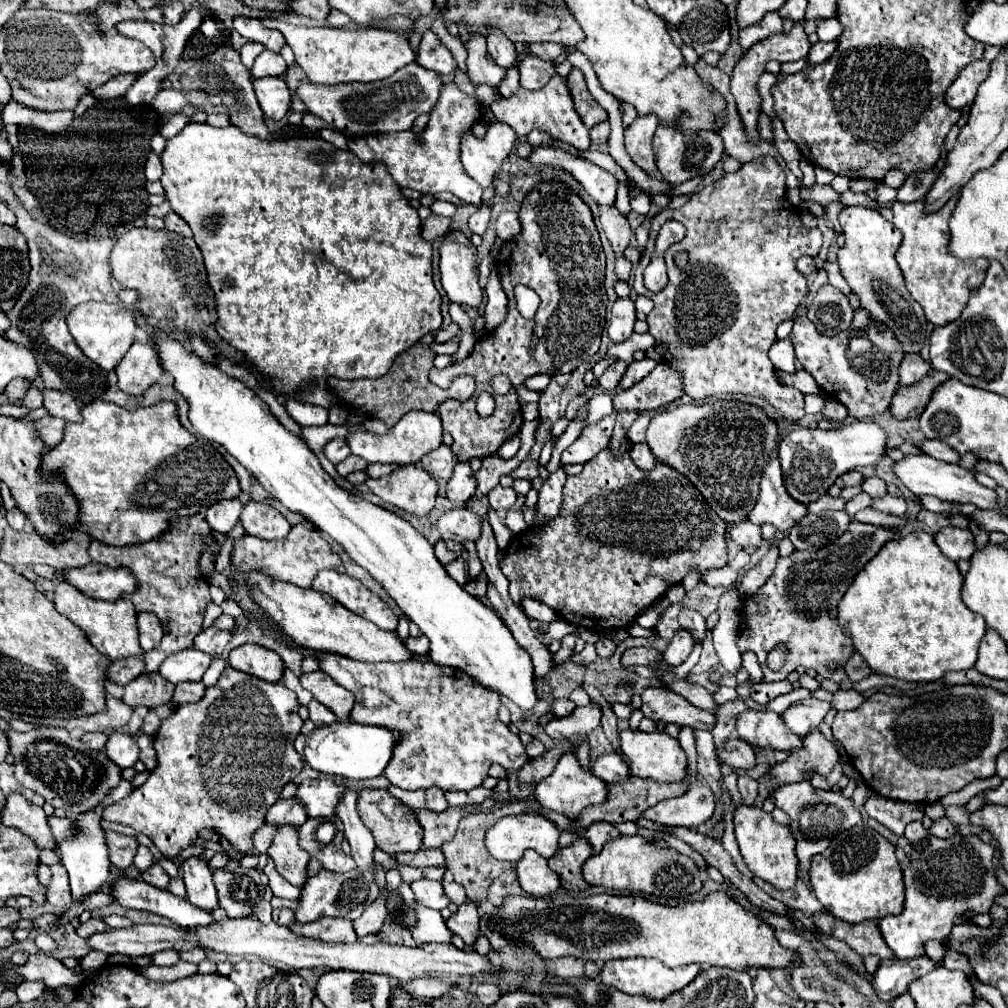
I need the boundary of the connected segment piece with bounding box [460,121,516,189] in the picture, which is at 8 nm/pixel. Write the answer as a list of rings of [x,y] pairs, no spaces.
[[[494,121],[494,135],[476,139],[472,133],[468,133],[462,139],[462,165],[466,173],[486,189],[500,175],[502,161],[510,155],[514,145],[514,129],[510,129],[510,125]]]

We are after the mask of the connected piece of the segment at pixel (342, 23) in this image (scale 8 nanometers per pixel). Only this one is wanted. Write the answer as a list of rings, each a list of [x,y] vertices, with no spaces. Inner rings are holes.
[[[332,9],[332,11],[328,13],[328,17],[326,17],[326,23],[328,23],[328,25],[332,25],[332,27],[343,27],[348,29],[367,28],[366,25],[360,25],[353,22],[348,15],[344,15],[344,13],[336,11],[336,9]]]

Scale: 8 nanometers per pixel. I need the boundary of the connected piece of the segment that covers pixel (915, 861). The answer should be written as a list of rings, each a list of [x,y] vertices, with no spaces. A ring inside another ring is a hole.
[[[954,835],[950,839],[928,837],[926,845],[920,851],[916,851],[916,855],[910,859],[910,867],[904,871],[904,883],[906,883],[904,911],[900,915],[888,915],[878,921],[880,933],[886,941],[886,945],[892,949],[892,953],[898,959],[922,957],[926,941],[930,941],[930,939],[944,941],[964,913],[966,913],[966,917],[972,917],[978,913],[988,913],[994,903],[994,897],[1002,895],[1006,891],[994,877],[994,863],[992,863],[994,857],[996,857],[996,849],[992,845],[982,843],[976,835]]]

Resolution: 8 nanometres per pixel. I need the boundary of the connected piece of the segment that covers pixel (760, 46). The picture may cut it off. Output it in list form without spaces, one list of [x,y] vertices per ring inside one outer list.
[[[796,23],[792,33],[784,35],[784,33],[778,33],[778,35],[770,35],[762,41],[758,41],[756,45],[752,45],[744,57],[736,63],[734,67],[734,73],[732,73],[732,83],[730,83],[730,91],[736,99],[736,107],[738,107],[738,113],[740,113],[740,119],[742,119],[742,125],[744,125],[744,131],[748,135],[748,143],[750,145],[756,145],[760,141],[760,133],[758,133],[758,117],[760,117],[760,107],[762,107],[762,97],[758,93],[758,79],[760,75],[764,73],[764,67],[768,61],[778,61],[778,63],[786,63],[786,61],[798,61],[802,57],[806,57],[810,49],[810,43],[808,43],[808,37],[802,29],[802,23]]]

